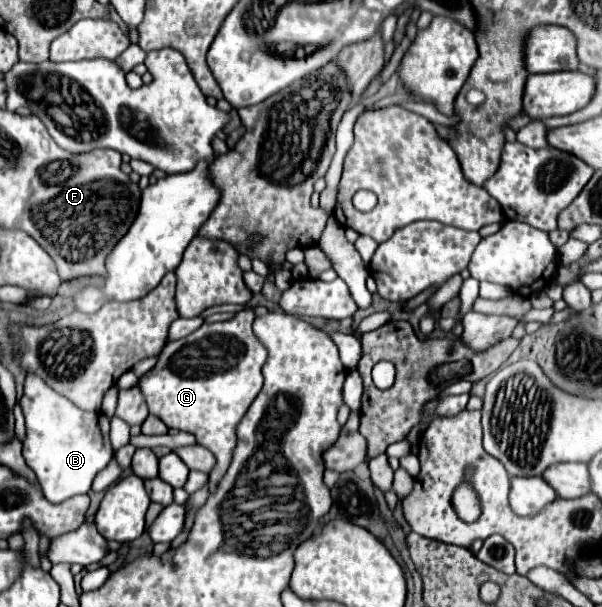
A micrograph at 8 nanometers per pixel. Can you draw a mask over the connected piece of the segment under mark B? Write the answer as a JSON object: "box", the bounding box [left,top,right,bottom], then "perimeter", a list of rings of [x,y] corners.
{"box":[20,374,112,504],"perimeter":[[[36,374],[26,376],[24,396],[20,398],[20,406],[22,406],[24,418],[26,418],[24,458],[26,458],[26,464],[38,476],[38,482],[42,486],[46,499],[53,504],[58,504],[76,494],[88,494],[94,476],[102,468],[106,468],[108,462],[112,460],[112,446],[110,446],[110,438],[108,438],[108,430],[110,430],[108,418],[102,412],[80,410],[66,396],[62,396],[62,394],[54,392],[50,386],[46,386],[42,382],[42,378],[38,378]]]}

